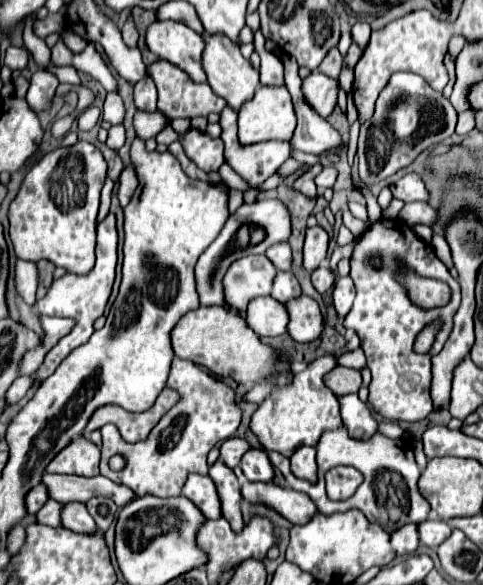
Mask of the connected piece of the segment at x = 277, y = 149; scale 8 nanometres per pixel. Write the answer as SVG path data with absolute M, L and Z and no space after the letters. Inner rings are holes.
M224 107L220 113L222 141L226 145L226 163L252 187L266 181L276 169L290 157L288 142L270 140L258 145L239 146L237 113L232 107Z

